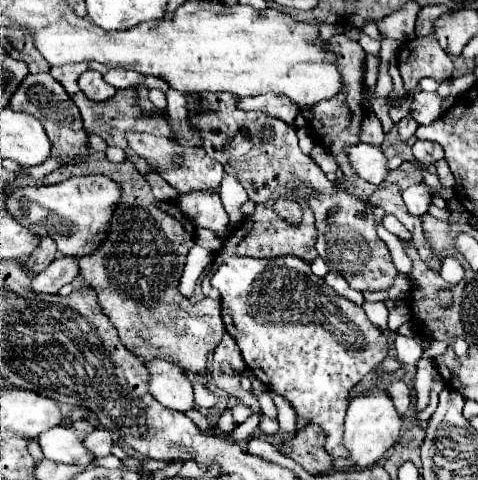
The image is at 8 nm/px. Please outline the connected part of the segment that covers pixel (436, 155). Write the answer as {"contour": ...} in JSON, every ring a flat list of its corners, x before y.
{"contour":[[416,140,414,146,412,146,412,154,414,154,416,162,420,162,424,166,430,166,436,160,444,158,442,146,436,144,436,142,430,142,430,140]]}

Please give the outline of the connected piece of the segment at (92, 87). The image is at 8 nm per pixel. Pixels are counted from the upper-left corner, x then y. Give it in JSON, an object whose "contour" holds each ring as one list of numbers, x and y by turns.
{"contour":[[86,70,80,80,78,80,82,92,90,98,90,100,108,100,114,96,116,88,106,84,100,76,100,72,94,72,94,70]]}

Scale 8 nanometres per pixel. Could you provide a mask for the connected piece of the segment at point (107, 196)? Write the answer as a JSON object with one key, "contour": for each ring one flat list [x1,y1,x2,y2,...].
{"contour":[[106,176,68,178,52,186,22,186,6,196,8,212,36,236,50,236,64,256,92,254,106,236,112,210,120,200,120,188]]}

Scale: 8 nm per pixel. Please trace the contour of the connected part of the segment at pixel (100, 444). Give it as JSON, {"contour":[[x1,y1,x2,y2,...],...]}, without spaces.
{"contour":[[94,430,94,432,86,434,84,446,86,446,96,458,108,456,110,450,112,450,112,436,110,436,108,430]]}

